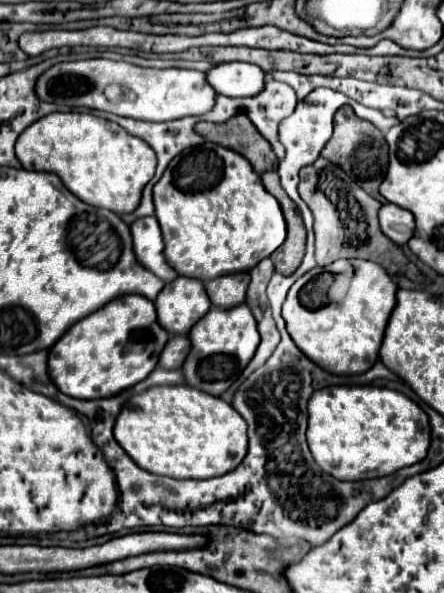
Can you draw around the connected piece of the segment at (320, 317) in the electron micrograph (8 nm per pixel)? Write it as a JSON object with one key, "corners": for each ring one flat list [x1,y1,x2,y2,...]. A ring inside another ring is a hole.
{"corners":[[354,259,352,283,344,301,328,303,324,307,320,305,322,293,316,293,316,285,312,285,314,281,306,283,306,277,312,277,310,271,290,287,282,305,282,317,292,341,308,359,328,373,356,375,368,371,378,361,384,329,396,305,396,283,378,263]]}

